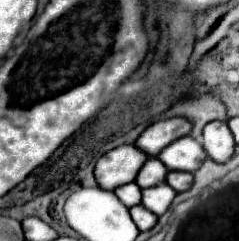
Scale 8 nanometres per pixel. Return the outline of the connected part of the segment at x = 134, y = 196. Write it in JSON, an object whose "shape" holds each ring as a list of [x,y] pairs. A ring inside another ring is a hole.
{"shape":[[[136,183],[122,185],[122,187],[118,187],[114,193],[116,193],[116,197],[118,197],[126,207],[134,207],[134,205],[140,203],[140,187],[136,187]]]}

